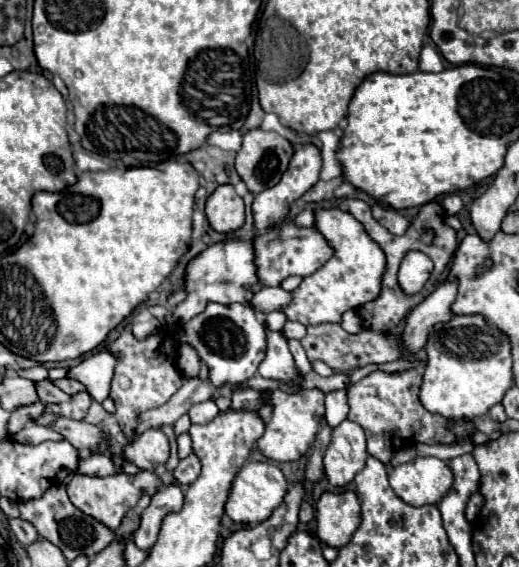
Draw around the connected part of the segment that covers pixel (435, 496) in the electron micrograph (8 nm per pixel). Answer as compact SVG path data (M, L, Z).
M417 457L395 467L389 483L395 495L413 507L439 505L453 485L453 473L449 465L437 457Z

